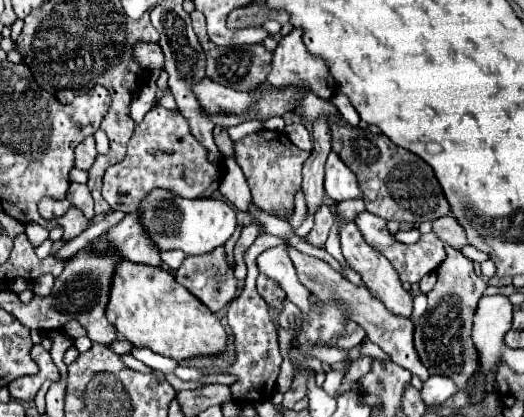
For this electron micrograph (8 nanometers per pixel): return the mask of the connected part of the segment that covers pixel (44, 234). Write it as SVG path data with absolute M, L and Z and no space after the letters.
M29 223L25 225L25 235L33 247L39 247L49 237L49 231L37 223Z

